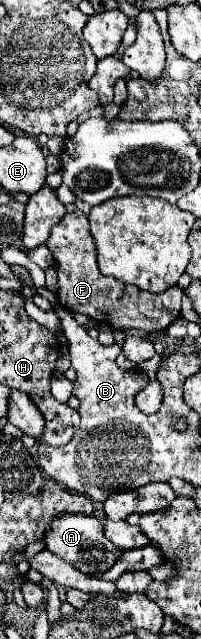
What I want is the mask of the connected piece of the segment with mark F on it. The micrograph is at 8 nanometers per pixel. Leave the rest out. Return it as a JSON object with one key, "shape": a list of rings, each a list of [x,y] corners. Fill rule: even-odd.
{"shape":[[[79,209],[67,213],[51,229],[47,247],[57,261],[57,275],[59,275],[57,295],[59,303],[65,305],[65,309],[89,315],[91,319],[111,325],[115,329],[143,329],[143,331],[163,331],[179,317],[183,291],[177,285],[155,295],[101,275],[97,267],[95,241],[93,237],[89,237],[89,221]]]}

